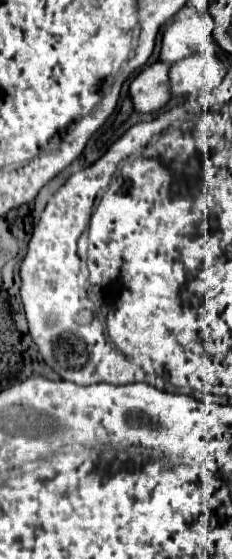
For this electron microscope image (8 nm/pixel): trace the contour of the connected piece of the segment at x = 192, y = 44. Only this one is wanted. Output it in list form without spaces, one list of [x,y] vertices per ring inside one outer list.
[[[210,18],[186,20],[186,22],[172,20],[172,24],[166,28],[162,36],[160,62],[172,66],[186,56],[208,52],[210,48],[214,48]]]

